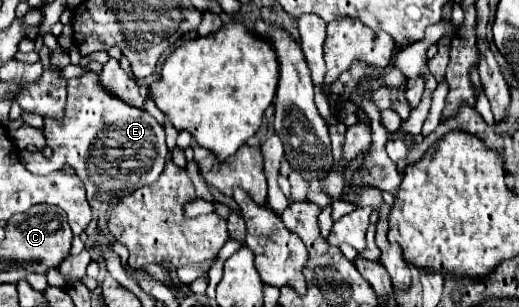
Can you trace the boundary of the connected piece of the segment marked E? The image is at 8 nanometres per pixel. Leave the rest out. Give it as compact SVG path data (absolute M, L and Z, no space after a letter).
M85 71L81 77L67 81L65 115L63 119L45 119L43 135L47 139L47 145L51 147L51 157L44 157L38 150L30 152L24 149L19 152L19 156L25 167L33 174L44 176L69 165L71 169L75 169L77 177L83 181L87 199L99 199L99 201L121 199L125 195L131 195L135 189L143 185L155 183L161 171L165 169L165 161L169 153L165 147L165 129L145 109L129 107L127 103L121 103L121 99L113 99L109 91L101 91L99 75L93 71Z

